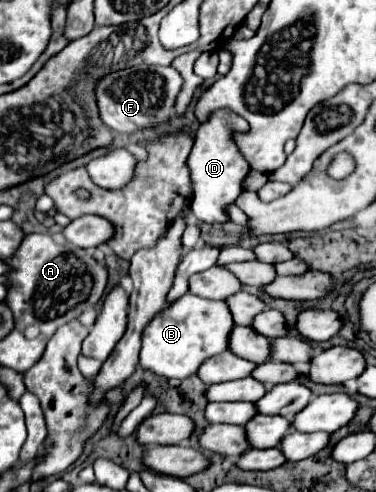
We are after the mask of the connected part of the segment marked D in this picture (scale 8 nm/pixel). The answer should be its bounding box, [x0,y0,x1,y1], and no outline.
[189,109,250,223]

